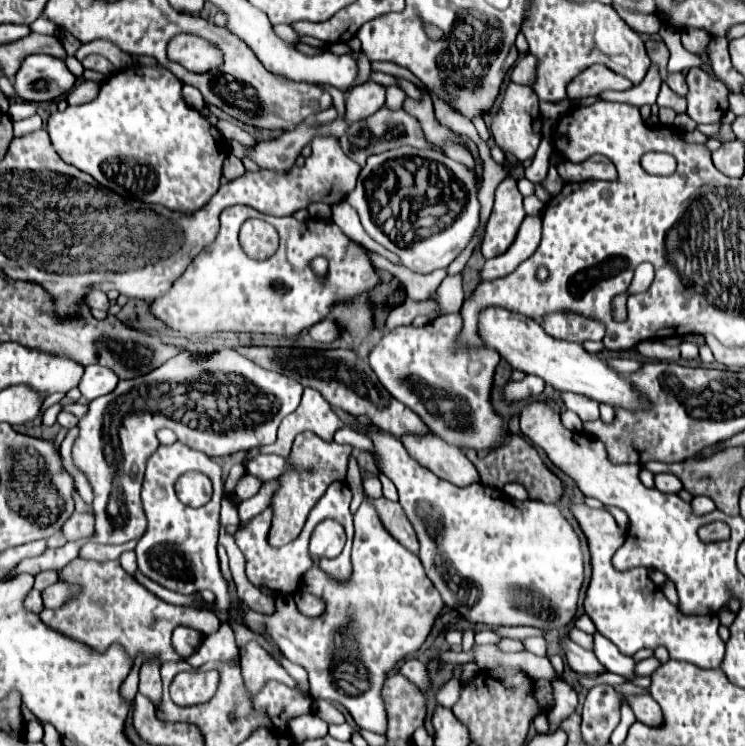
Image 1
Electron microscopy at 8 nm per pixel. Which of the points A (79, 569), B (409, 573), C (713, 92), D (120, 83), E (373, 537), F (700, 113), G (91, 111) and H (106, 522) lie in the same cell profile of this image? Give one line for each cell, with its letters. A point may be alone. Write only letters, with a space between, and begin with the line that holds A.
A
B E
C F
D G
H

